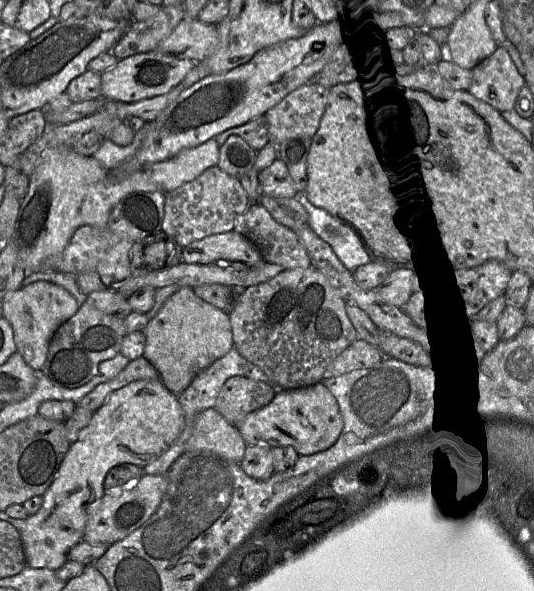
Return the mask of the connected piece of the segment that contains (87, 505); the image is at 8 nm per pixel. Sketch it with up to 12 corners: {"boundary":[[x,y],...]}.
{"boundary":[[161,379],[112,392],[20,531],[53,571],[82,541],[104,479],[146,466],[182,433]]}

